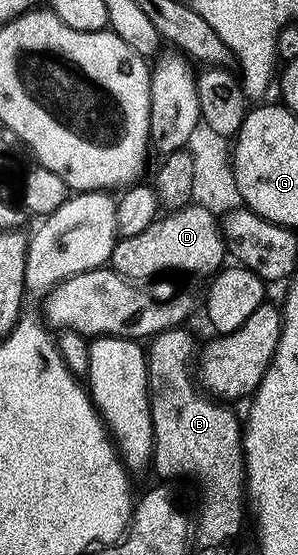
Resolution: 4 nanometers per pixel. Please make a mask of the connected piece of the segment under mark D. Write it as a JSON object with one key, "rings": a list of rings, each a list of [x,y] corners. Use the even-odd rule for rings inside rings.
{"rings":[[[191,203],[159,216],[157,221],[144,227],[140,235],[115,241],[109,264],[124,277],[150,279],[146,277],[166,273],[169,269],[179,269],[182,273],[213,275],[223,268],[227,257],[226,240],[222,238],[219,218],[212,211]]]}

